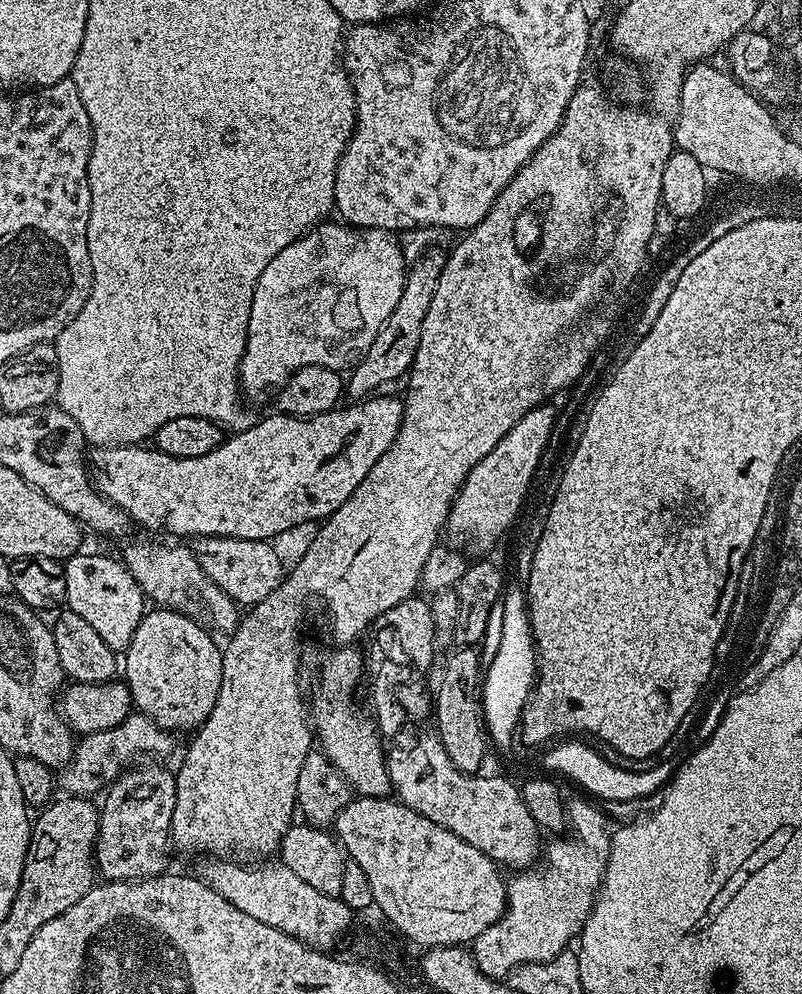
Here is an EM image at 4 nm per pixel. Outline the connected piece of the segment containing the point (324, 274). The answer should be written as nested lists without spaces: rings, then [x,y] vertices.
[[[321,222],[315,228],[310,229],[302,238],[290,242],[290,246],[286,246],[286,250],[282,250],[282,254],[277,254],[270,261],[270,266],[266,266],[266,270],[262,270],[262,274],[258,278],[258,286],[254,286],[254,302],[250,302],[250,326],[246,338],[246,350],[240,363],[240,375],[238,377],[238,384],[243,395],[244,392],[248,396],[260,396],[263,392],[268,391],[271,393],[273,391],[272,384],[276,384],[275,386],[283,385],[292,373],[299,368],[305,368],[307,364],[317,364],[337,370],[355,368],[357,362],[363,360],[366,350],[370,350],[370,345],[374,342],[374,334],[378,334],[378,330],[382,330],[386,318],[390,318],[394,306],[398,306],[398,298],[402,298],[406,261],[401,241],[393,233],[384,232],[380,228],[354,228],[343,222],[328,223]]]

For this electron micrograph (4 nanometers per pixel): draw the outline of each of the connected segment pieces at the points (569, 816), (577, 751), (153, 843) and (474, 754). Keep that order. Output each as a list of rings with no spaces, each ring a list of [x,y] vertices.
[[[568,800],[566,804],[566,820],[576,831],[576,838],[570,840],[556,840],[552,845],[547,845],[542,856],[544,868],[534,866],[530,869],[520,870],[515,873],[513,880],[506,884],[506,903],[504,913],[490,930],[482,930],[478,938],[472,941],[470,951],[476,959],[476,965],[482,970],[482,974],[504,978],[526,963],[546,963],[562,954],[569,947],[568,944],[577,939],[588,916],[592,912],[592,905],[596,903],[596,893],[600,890],[600,884],[604,881],[604,868],[608,864],[608,841],[610,839],[609,817],[599,807],[587,804],[584,800]]]
[[[564,740],[553,745],[552,747],[554,748],[549,747],[546,750],[549,751],[544,756],[544,766],[552,772],[566,776],[588,793],[598,797],[594,798],[599,801],[632,800],[655,794],[660,789],[663,789],[672,776],[675,775],[675,763],[670,763],[673,761],[662,760],[659,761],[653,770],[636,773],[612,766],[612,764],[602,758],[595,747],[590,748],[586,744],[574,741],[575,740]]]
[[[152,762],[149,768],[140,768],[141,766],[133,766],[128,771],[123,772],[112,784],[109,784],[103,793],[102,799],[104,804],[99,805],[100,809],[100,829],[96,834],[96,848],[94,851],[94,868],[97,873],[100,872],[105,881],[110,880],[145,880],[151,876],[161,875],[165,871],[164,868],[168,864],[168,848],[170,852],[170,841],[172,838],[172,819],[174,818],[174,802],[176,801],[176,777],[171,771],[167,772],[164,768],[159,768],[159,763]]]
[[[460,646],[451,653],[452,657],[444,664],[444,673],[440,676],[440,685],[434,692],[434,712],[436,708],[436,725],[434,731],[439,736],[450,762],[458,770],[469,774],[481,771],[484,755],[490,749],[488,728],[484,721],[483,686],[484,675],[482,660],[472,646]]]

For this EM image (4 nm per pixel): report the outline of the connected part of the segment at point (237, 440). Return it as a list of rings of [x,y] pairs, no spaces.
[[[376,394],[371,398],[365,398],[359,402],[349,403],[349,408],[337,406],[331,412],[323,412],[317,416],[286,416],[283,414],[271,414],[265,418],[257,419],[254,426],[250,426],[241,432],[233,431],[220,445],[210,454],[202,454],[202,458],[174,458],[170,454],[162,454],[155,446],[137,446],[134,444],[119,444],[118,446],[106,446],[105,448],[96,446],[87,453],[86,463],[88,465],[88,474],[92,478],[96,489],[105,496],[114,506],[122,509],[133,521],[136,520],[144,528],[149,528],[152,532],[169,532],[172,536],[185,536],[191,538],[194,536],[221,536],[222,538],[246,538],[247,540],[267,540],[275,541],[275,536],[280,536],[283,532],[288,532],[291,528],[296,528],[299,524],[308,524],[311,520],[315,522],[323,521],[332,516],[354,490],[358,490],[358,482],[370,474],[374,467],[374,462],[390,450],[394,438],[400,429],[400,423],[404,417],[404,402],[399,395],[384,396],[385,394]]]

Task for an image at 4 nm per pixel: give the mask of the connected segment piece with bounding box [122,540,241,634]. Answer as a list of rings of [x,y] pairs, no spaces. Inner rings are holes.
[[[136,540],[133,544],[125,546],[122,563],[128,567],[132,577],[140,583],[145,597],[153,605],[182,612],[193,620],[199,620],[216,634],[221,634],[220,632],[230,634],[240,623],[241,613],[238,611],[236,601],[228,597],[205,574],[200,563],[196,561],[191,547],[171,548],[168,544],[151,544],[148,540]]]

